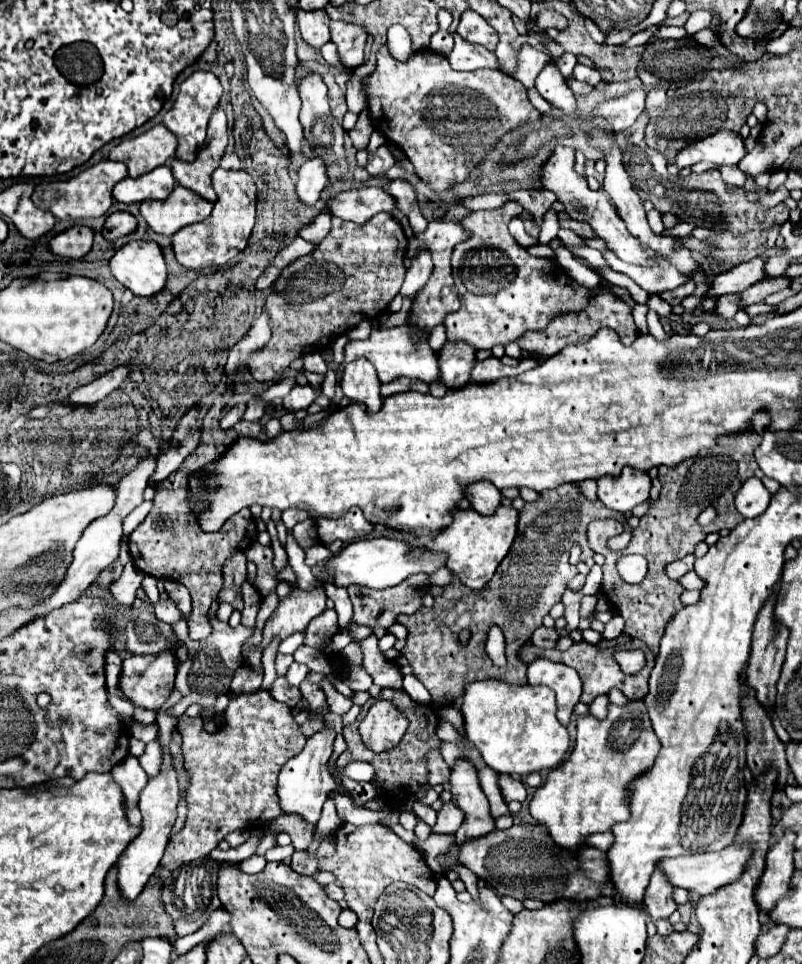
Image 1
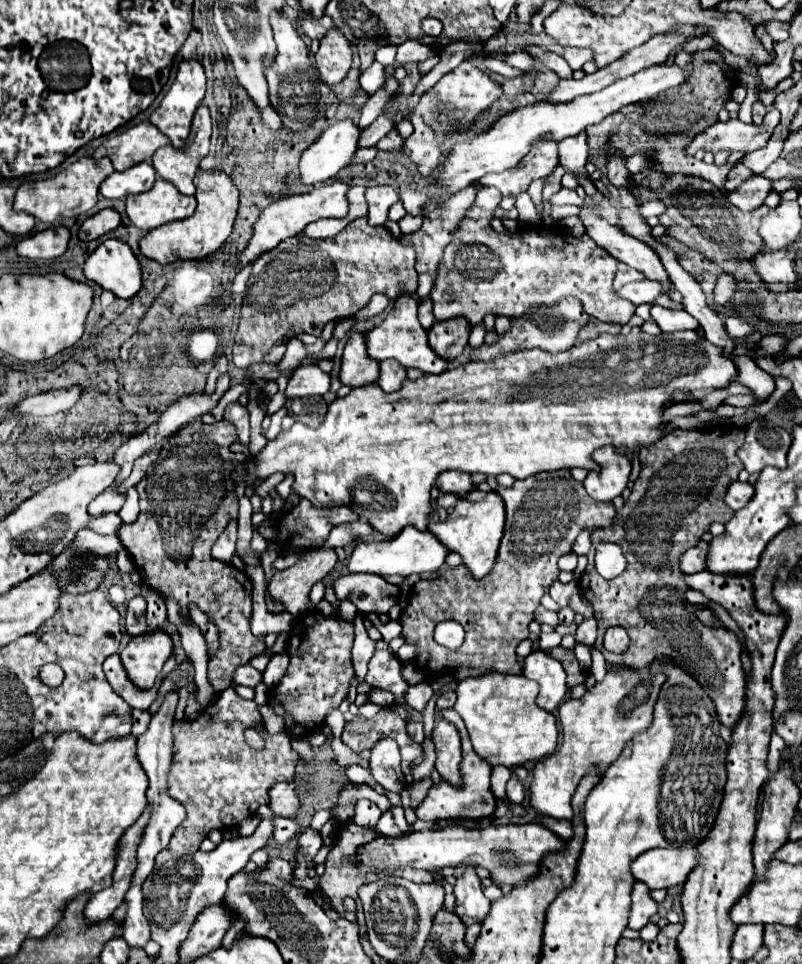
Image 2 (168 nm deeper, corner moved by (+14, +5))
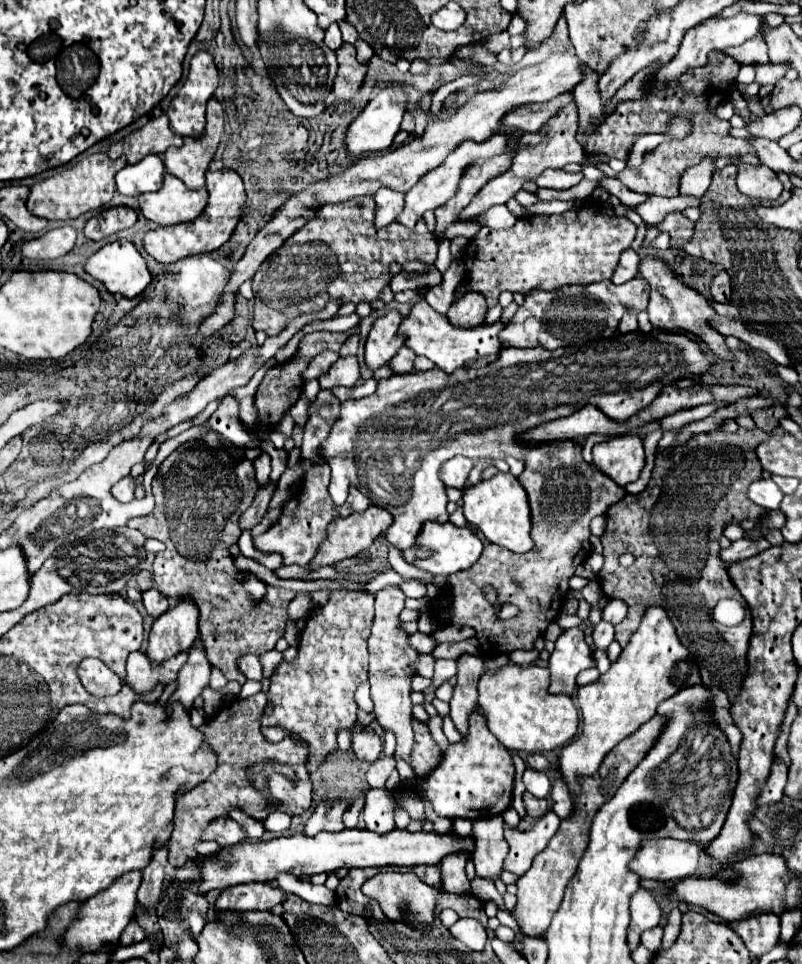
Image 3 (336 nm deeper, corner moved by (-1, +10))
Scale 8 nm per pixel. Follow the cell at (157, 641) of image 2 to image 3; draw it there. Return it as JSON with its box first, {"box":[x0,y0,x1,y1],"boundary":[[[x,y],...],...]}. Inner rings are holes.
{"box":[145,601,199,663],"boundary":[[[191,601],[177,603],[177,607],[155,619],[147,639],[145,655],[155,663],[163,663],[177,653],[189,651],[199,635],[197,621],[199,611]]]}

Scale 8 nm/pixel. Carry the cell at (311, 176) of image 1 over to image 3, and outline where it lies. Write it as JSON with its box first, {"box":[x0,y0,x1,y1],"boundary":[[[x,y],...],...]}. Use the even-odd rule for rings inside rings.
{"box":[343,87,407,157],"boundary":[[[395,87],[383,89],[377,97],[373,97],[367,103],[367,107],[345,129],[345,137],[343,137],[345,153],[351,155],[351,157],[357,157],[357,155],[363,155],[363,153],[379,153],[379,151],[389,149],[393,137],[399,131],[399,123],[401,123],[405,111],[407,111],[405,95],[399,89],[395,89]]]}

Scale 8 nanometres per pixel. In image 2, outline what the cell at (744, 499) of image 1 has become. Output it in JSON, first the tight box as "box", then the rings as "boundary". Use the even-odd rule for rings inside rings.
{"box":[726,482,754,510],"boundary":[[[732,482],[728,486],[728,494],[726,494],[726,504],[732,508],[732,510],[740,510],[744,508],[754,496],[754,486],[748,484],[748,482]]]}

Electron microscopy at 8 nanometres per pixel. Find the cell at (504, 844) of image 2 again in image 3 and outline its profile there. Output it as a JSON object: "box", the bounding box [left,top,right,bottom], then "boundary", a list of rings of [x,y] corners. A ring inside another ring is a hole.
{"box":[201,829,473,893],"boundary":[[[343,829],[339,833],[319,833],[315,837],[293,835],[279,837],[267,843],[239,843],[231,849],[221,849],[215,857],[201,863],[201,893],[213,889],[227,889],[239,883],[265,883],[273,881],[279,871],[301,875],[333,873],[335,869],[363,869],[363,867],[413,867],[413,865],[441,865],[443,857],[451,853],[473,853],[473,837],[459,837],[457,833],[435,833],[435,831],[407,831],[393,829],[385,835],[367,829]]]}

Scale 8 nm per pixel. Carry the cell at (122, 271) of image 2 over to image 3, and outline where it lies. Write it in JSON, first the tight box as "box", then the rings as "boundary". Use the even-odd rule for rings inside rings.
{"box":[85,239,151,297],"boundary":[[[117,239],[101,247],[87,259],[85,271],[103,281],[109,293],[121,293],[123,297],[137,297],[151,283],[145,259],[127,239]]]}

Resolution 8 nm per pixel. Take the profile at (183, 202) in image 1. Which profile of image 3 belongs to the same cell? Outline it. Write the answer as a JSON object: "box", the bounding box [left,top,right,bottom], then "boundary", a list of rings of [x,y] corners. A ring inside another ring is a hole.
{"box":[139,173,207,225],"boundary":[[[167,173],[159,191],[139,195],[139,207],[149,221],[157,225],[175,225],[199,217],[207,205],[207,197],[207,189],[191,191],[181,179]]]}

